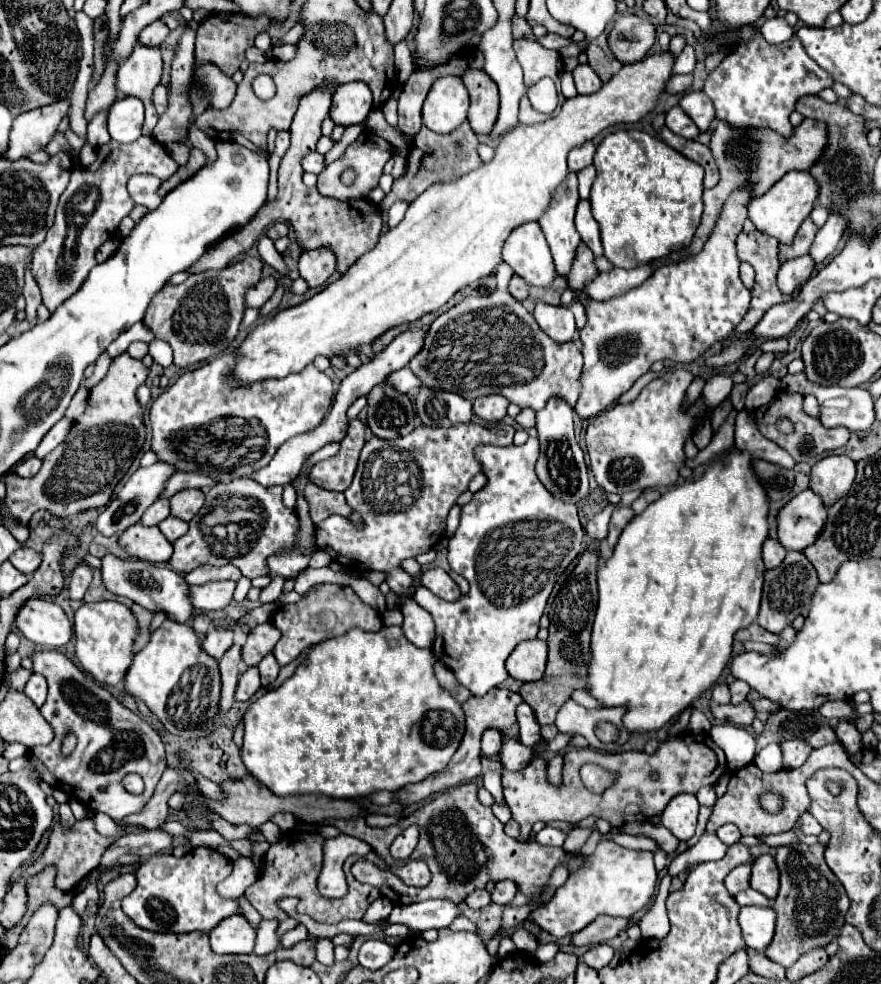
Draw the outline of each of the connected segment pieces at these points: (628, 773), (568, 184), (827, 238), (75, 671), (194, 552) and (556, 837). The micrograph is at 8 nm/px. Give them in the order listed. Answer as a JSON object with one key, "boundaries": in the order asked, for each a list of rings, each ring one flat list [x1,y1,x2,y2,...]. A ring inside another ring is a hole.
{"boundaries":[[[684,734,684,736,676,736,672,740,666,740,660,744,660,748,656,750,654,756,648,756,646,752,622,752,622,754,604,754,604,752,596,752,590,748,572,748,564,754,564,774,562,774,562,786,552,786,544,776,538,778,538,760,542,758,534,758,526,768,522,770,504,770,502,772,502,788,504,788,504,798,512,810,512,818,520,824,520,840,526,842,530,838,530,830,534,822,550,822,550,820,564,820,570,824,578,824,580,820,588,818,588,816,596,816,596,818,604,818,608,820,612,826,624,826,628,820,650,820,652,816,660,814,666,804,682,792,692,792,696,794,700,788,704,786,714,786,718,782,718,778,722,776,722,772,726,772,726,756,720,748,714,746,714,742,708,738,708,734,702,734,702,742,698,742,692,734],[586,762,594,762,600,764,604,770,616,774,616,782,612,786,608,786,602,794,590,794,582,780,580,780,580,766]],[[570,172,566,180,560,184,558,192,554,192,548,210,538,220,552,250,556,272,560,276,564,276,566,270,570,270,570,264,574,260,574,250,580,244,578,230,574,228,574,214,578,202,580,198,578,198,576,172]],[[830,216,828,222,822,226,822,230,816,234,816,240,810,248,810,256,816,264,824,262,828,256,834,254,836,246,840,244,844,226,846,226,846,220,842,220,840,216]],[[36,652,32,662,32,672,38,672,48,680,48,698,40,712,54,730,54,740,48,746,36,746,28,752,28,758,40,772,42,780,52,788,60,786,66,794,70,788,70,796,80,800,92,814,102,812,114,820,138,814,154,794,162,772,166,770,166,752,160,734,138,714,122,706,104,686,88,678,64,654],[68,730,76,732,78,740,88,740,88,744,84,748,80,746,72,756,62,756,60,744],[130,772,140,774,146,784,144,792,138,796,130,794,122,784,124,776],[102,788,106,788,106,792,102,792]],[[232,480,230,484,216,484,206,494,206,502,200,512,190,520,190,530,174,542,174,554,168,560,172,570,190,572,204,564,224,566,228,562,240,566,246,578,256,578,266,574,266,556,278,552,278,548,290,548,294,544,294,532,298,530,298,516,294,510,282,504,282,486,262,486,254,480]],[[544,826,534,838,536,838,536,842,542,844,542,846,562,846,564,840,566,840,566,832,556,830,556,828,552,828,552,826]]]}

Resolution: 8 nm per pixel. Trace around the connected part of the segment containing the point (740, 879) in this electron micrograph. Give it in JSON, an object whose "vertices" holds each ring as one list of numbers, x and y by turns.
{"vertices":[[748,862,748,864,742,864,742,866,734,868,734,870,726,876,724,884,726,884,726,888,728,888,728,892,730,892,732,896,736,896,738,892,742,892,742,890,746,890,746,888,750,886,750,884,748,884,750,870,752,870,752,866,750,866,750,862]]}

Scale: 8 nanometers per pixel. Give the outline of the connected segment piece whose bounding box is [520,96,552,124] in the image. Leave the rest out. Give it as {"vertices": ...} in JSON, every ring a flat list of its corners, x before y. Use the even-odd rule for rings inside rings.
{"vertices":[[522,96,522,100,520,100,520,124,536,124,536,122,542,122,550,116,552,114,542,114,542,112,534,110,528,96]]}

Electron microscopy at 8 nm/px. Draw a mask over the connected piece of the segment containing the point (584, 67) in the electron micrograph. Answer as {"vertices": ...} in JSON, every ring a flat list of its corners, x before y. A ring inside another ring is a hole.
{"vertices":[[578,64,572,70,572,74,574,74,574,84,578,94,594,94,602,86,600,76,590,68,590,64]]}

